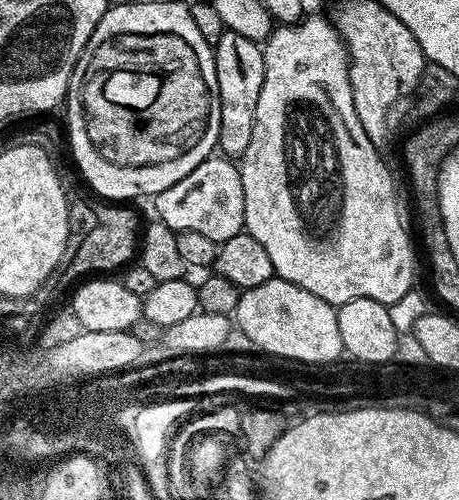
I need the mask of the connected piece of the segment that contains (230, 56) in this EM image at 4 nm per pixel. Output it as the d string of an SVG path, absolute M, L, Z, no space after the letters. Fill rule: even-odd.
M224 29L221 40L213 48L217 92L221 100L221 128L218 149L232 160L242 159L253 132L253 116L257 116L257 99L261 97L261 84L265 80L265 64L260 43L249 40L237 32Z

